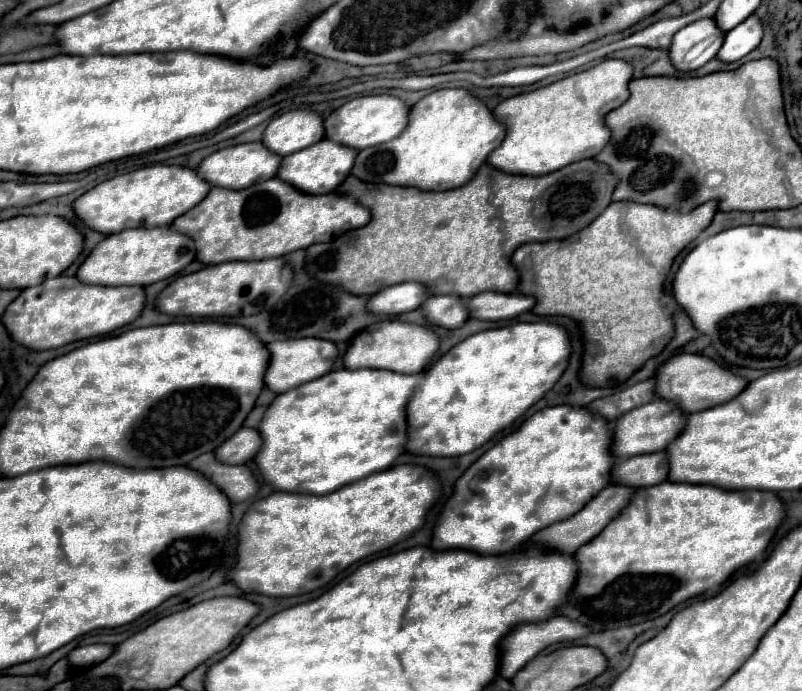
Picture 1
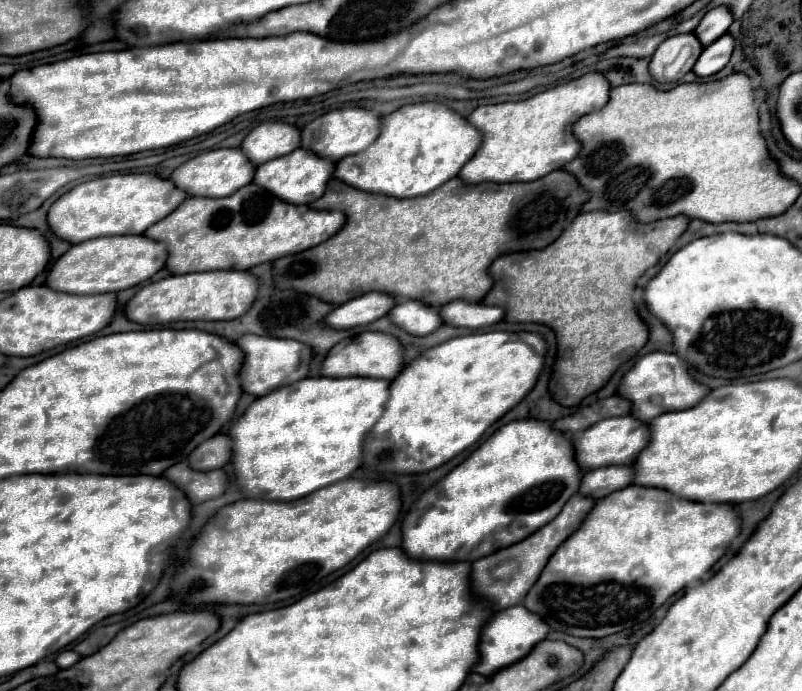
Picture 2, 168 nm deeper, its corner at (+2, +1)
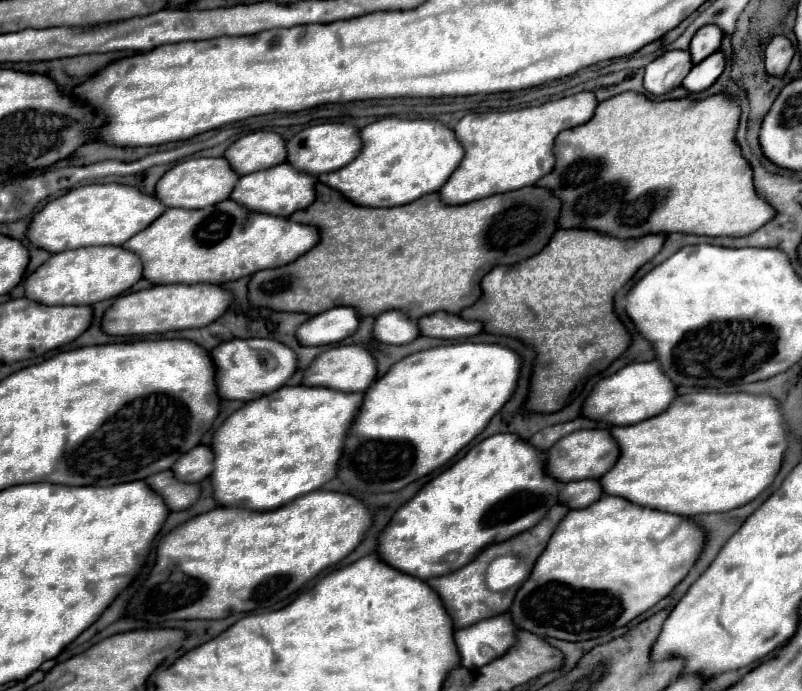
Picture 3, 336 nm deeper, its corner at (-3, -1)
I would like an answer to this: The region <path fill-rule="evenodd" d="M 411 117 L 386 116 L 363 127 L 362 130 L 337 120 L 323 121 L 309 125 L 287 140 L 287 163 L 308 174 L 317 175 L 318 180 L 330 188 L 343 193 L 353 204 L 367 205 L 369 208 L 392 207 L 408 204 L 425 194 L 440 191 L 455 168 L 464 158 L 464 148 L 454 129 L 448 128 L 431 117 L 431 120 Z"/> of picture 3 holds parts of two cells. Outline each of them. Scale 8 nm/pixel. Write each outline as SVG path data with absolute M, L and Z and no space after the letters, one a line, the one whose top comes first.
M386 116L363 127L360 130L363 147L358 157L340 170L320 174L317 176L318 180L343 193L353 204L367 205L369 208L400 206L414 202L425 194L439 192L441 186L446 184L452 172L462 162L465 151L454 129L448 128L434 117L426 120L419 118L420 116L413 118Z
M327 120L309 125L287 140L287 163L308 174L320 176L320 174L335 172L335 170L340 170L340 168L350 164L352 160L358 157L362 147L360 129L352 126L352 124Z

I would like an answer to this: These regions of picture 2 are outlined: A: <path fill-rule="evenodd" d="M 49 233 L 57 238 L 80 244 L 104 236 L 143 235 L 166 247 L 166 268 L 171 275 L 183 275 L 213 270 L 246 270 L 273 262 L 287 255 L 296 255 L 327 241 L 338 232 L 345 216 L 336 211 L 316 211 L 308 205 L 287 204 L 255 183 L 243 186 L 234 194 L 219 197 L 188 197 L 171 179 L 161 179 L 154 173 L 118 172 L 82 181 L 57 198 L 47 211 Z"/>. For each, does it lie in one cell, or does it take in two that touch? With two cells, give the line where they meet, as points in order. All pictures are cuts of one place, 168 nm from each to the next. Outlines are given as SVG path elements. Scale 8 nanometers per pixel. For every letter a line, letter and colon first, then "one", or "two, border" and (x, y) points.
A: two, border (187, 196), (177, 207), (153, 223), (143, 234)

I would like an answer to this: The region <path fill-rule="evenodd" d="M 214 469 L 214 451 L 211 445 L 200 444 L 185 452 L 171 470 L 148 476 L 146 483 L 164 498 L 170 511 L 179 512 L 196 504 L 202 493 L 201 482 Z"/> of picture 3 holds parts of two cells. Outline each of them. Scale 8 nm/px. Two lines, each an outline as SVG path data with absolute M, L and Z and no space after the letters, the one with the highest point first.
M204 444L185 452L171 468L177 480L189 483L201 483L211 476L213 469L214 451L212 451L211 445L205 446Z
M173 470L157 472L153 476L148 476L146 483L164 498L165 504L172 512L189 509L190 506L196 504L202 493L200 483L177 480Z

